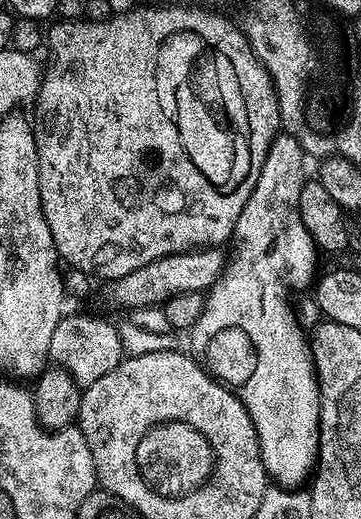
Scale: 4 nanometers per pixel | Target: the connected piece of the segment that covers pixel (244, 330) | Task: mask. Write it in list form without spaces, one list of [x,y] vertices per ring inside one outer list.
[[[285,133],[277,134],[271,145],[268,147],[268,156],[264,159],[258,179],[254,185],[254,189],[250,193],[250,197],[246,201],[246,205],[242,209],[242,213],[236,222],[234,232],[234,244],[232,255],[227,256],[224,264],[224,272],[216,278],[216,283],[208,288],[204,297],[204,312],[198,317],[198,321],[190,329],[192,335],[191,354],[194,356],[197,363],[212,376],[217,379],[224,387],[234,392],[238,397],[238,401],[242,401],[242,405],[246,409],[246,413],[250,413],[250,421],[254,421],[254,429],[258,433],[258,445],[260,446],[260,456],[262,457],[262,465],[264,472],[267,473],[269,480],[273,484],[289,489],[296,489],[301,486],[300,483],[309,478],[313,474],[316,465],[316,454],[319,451],[319,419],[320,419],[320,386],[316,383],[316,366],[312,363],[312,348],[309,340],[306,338],[306,331],[296,324],[296,315],[292,312],[292,307],[288,304],[288,298],[291,297],[292,291],[300,291],[303,287],[308,287],[317,278],[316,275],[316,255],[318,256],[318,248],[314,240],[310,237],[310,233],[304,225],[298,211],[298,200],[306,182],[304,176],[304,159],[306,160],[306,152],[300,146],[300,140],[294,134],[284,135]]]

